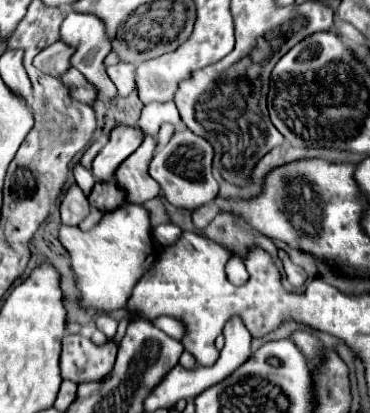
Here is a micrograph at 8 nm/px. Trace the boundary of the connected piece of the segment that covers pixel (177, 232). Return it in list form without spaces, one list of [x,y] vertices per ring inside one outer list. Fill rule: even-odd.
[[[173,223],[159,225],[159,227],[153,229],[153,237],[155,237],[157,243],[163,245],[163,247],[165,247],[165,245],[173,245],[173,243],[181,237],[181,233],[183,233],[183,229],[177,227],[177,225],[173,225]]]

